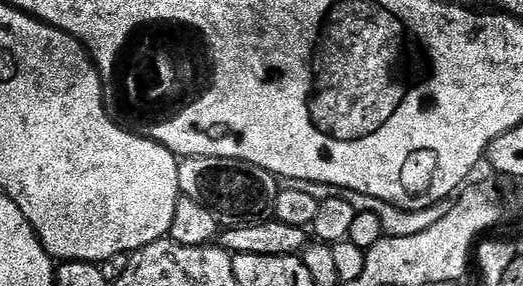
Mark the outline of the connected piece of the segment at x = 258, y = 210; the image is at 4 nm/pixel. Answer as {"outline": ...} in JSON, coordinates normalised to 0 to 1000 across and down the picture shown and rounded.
{"outline":[[[358,545],[342,570],[342,650],[348,685],[365,692],[365,706],[380,706],[380,720],[396,720],[430,797],[524,766],[533,629],[520,601],[503,594],[503,580],[488,580],[488,566],[465,566],[457,552]]]}

